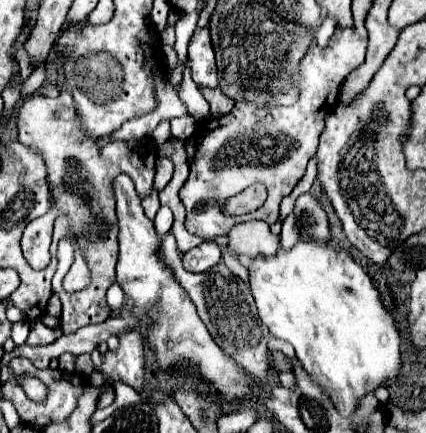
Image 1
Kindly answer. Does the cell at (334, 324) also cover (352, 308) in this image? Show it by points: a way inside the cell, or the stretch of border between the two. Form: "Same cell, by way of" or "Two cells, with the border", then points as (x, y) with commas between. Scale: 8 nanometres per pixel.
Same cell, by way of (350, 323)

